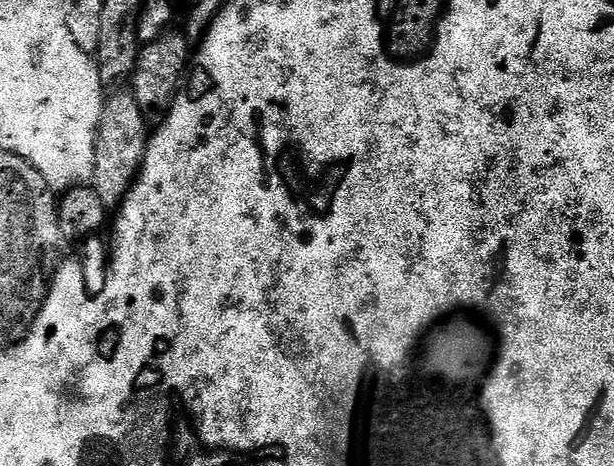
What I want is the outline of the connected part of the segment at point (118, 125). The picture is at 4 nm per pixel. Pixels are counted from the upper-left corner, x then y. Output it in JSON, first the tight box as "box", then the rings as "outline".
{"box":[90,91,147,208],"outline":[[[128,91],[116,93],[111,98],[109,96],[103,104],[98,134],[95,137],[94,173],[90,178],[91,186],[101,199],[103,208],[117,208],[141,170],[147,142],[143,116],[145,117],[143,110]]]}

